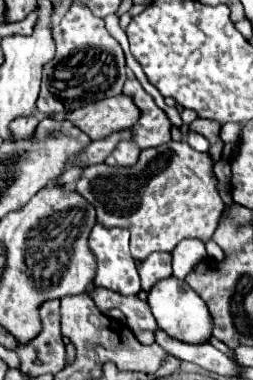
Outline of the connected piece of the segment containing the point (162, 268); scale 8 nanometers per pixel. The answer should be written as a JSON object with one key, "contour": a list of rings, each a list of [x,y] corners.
{"contour":[[[153,253],[137,265],[137,271],[141,277],[141,291],[147,293],[153,287],[153,283],[172,275],[172,254]]]}

